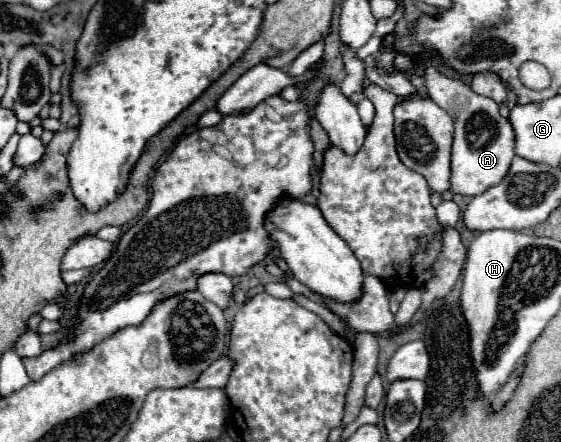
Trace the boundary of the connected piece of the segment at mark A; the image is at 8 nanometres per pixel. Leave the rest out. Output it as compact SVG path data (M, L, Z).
M422 55L416 61L422 65L422 79L428 87L430 99L442 107L454 119L454 143L452 143L452 191L462 195L482 195L486 189L498 185L510 169L514 157L514 129L510 119L500 117L498 103L490 97L482 97L470 89L462 79L442 75L432 61Z

